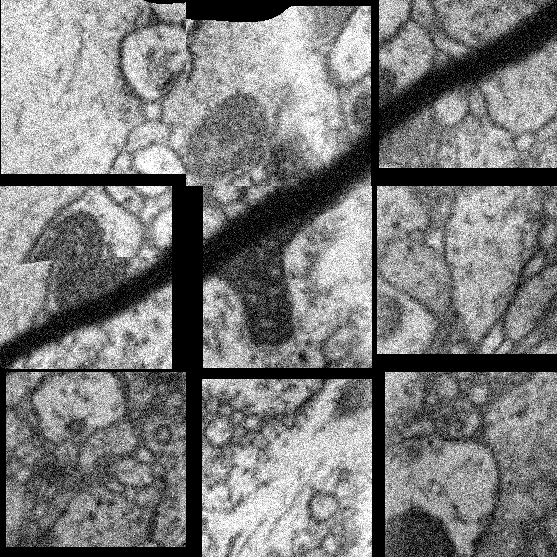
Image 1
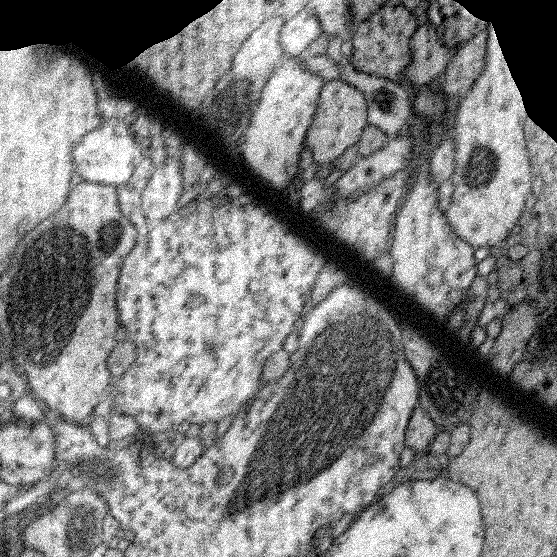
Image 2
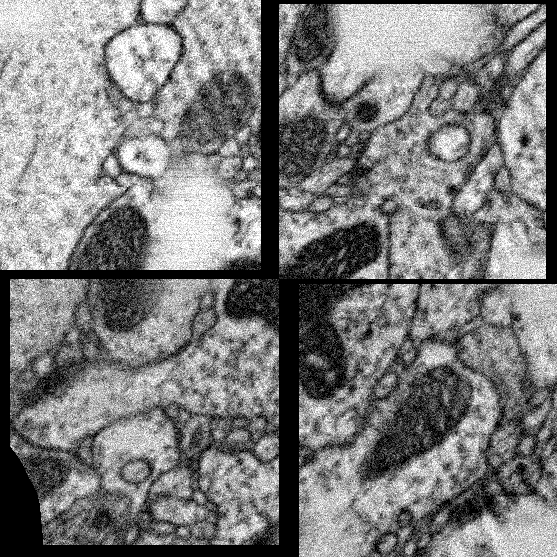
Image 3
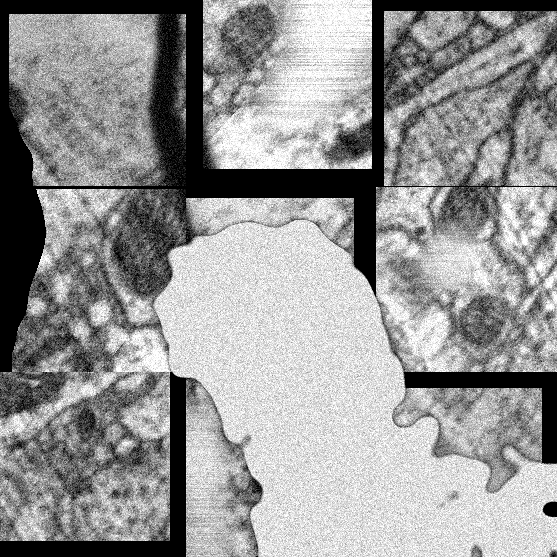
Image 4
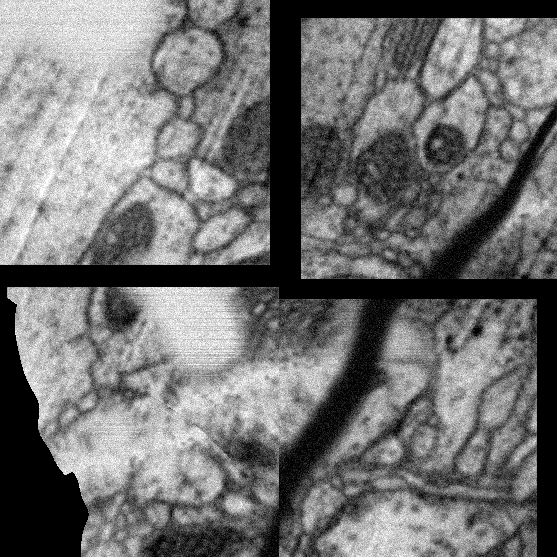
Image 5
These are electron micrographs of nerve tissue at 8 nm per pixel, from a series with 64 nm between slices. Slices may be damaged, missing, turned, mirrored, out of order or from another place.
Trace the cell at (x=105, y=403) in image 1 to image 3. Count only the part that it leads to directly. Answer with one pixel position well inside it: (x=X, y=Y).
(x=153, y=437)

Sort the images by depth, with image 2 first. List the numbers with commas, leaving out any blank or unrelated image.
2, 4, 3, 1, 5

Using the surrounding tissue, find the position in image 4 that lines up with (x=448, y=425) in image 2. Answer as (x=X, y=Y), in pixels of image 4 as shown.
(x=480, y=364)

